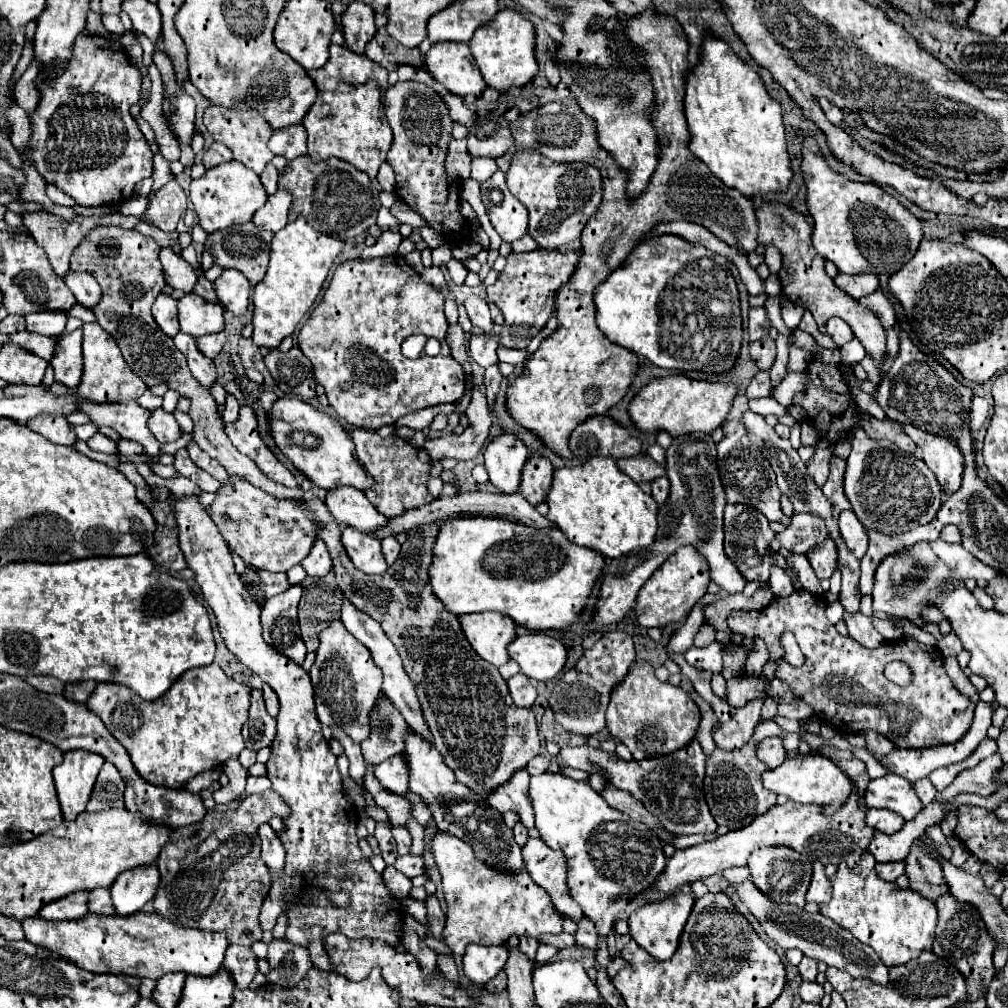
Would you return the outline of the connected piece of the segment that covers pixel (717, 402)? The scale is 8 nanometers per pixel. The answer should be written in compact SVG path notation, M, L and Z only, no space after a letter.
M667 375L651 379L631 401L631 421L645 431L667 429L671 435L679 433L711 433L729 415L739 387L735 383L711 383L685 375Z

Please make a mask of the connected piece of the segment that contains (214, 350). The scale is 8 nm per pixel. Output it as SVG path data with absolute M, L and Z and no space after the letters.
M213 333L213 335L205 335L205 337L199 337L197 339L197 347L201 349L201 353L203 355L207 355L207 357L217 357L219 355L219 351L223 349L223 345L225 345L225 333Z

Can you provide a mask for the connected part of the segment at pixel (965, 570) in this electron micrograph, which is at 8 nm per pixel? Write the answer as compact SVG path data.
M941 539L935 541L921 541L911 549L905 549L905 553L891 553L887 555L877 571L875 571L875 587L873 587L873 609L885 611L891 615L899 615L917 627L927 625L923 619L923 609L931 605L929 601L937 597L943 589L943 593L953 591L953 579L983 579L989 581L997 577L999 573L995 569L989 569L989 565L981 565L981 561L973 561L969 553L965 553L963 545L951 545Z

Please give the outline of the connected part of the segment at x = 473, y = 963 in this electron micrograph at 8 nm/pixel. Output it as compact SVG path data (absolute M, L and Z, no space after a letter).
M469 945L469 949L463 955L463 971L473 983L485 985L503 969L505 961L507 961L505 947Z

